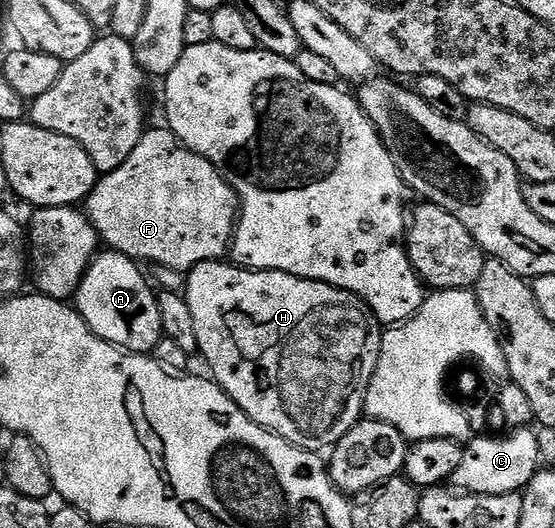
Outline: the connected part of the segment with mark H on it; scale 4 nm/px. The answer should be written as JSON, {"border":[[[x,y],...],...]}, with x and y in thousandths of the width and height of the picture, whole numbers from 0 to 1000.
{"border":[[[411,492],[375,494],[359,498],[351,508],[339,511],[333,527],[333,553],[330,557],[337,581],[344,581],[344,597],[351,610],[351,642],[360,674],[369,674],[377,689],[375,705],[382,720],[398,731],[411,752],[427,765],[447,790],[474,807],[476,813],[521,835],[537,850],[559,854],[591,852],[607,841],[632,809],[652,795],[658,771],[661,733],[668,725],[668,710],[676,710],[676,695],[683,688],[686,663],[686,633],[690,619],[679,610],[679,598],[661,583],[656,570],[649,570],[636,555],[591,540],[580,532],[555,532],[532,521],[517,521],[510,513],[481,513],[479,509],[436,509],[432,502],[414,498]]]}

